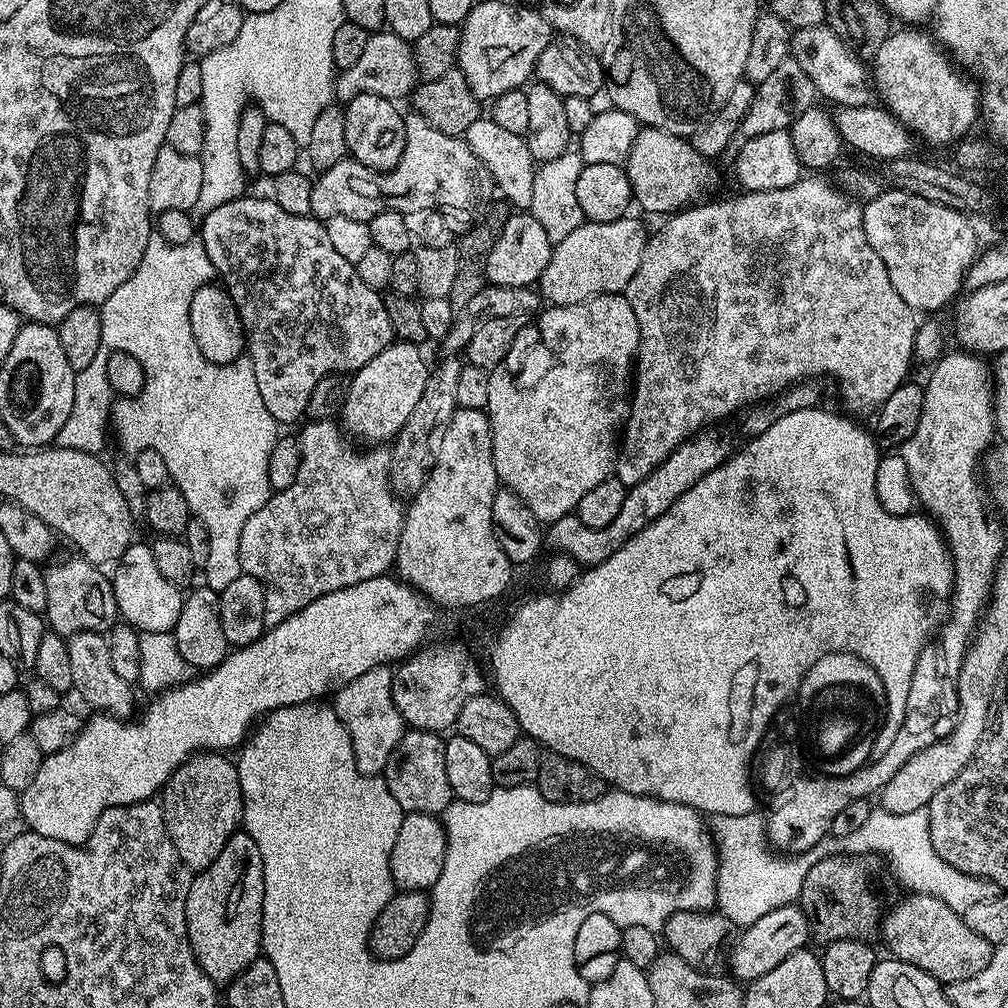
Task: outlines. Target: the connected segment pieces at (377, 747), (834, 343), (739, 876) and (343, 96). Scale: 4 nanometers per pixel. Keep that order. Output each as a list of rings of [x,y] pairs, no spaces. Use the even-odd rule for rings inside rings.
[[[388,666],[366,670],[366,674],[354,678],[354,682],[341,688],[334,696],[338,718],[350,734],[358,770],[367,776],[380,776],[383,773],[390,754],[394,754],[406,731],[404,719],[401,718],[392,697],[393,675],[393,669]]]
[[[805,175],[794,182],[794,186],[786,186],[786,190],[741,191],[740,196],[733,200],[716,200],[713,204],[697,203],[669,215],[665,219],[668,221],[657,232],[653,231],[649,235],[648,245],[642,254],[642,266],[638,266],[638,274],[630,278],[626,289],[634,318],[638,318],[640,350],[634,361],[634,387],[630,397],[632,411],[622,429],[614,469],[614,475],[624,485],[642,482],[642,478],[649,476],[679,444],[689,440],[701,428],[727,421],[724,420],[727,416],[735,417],[741,410],[783,393],[784,389],[810,376],[834,378],[838,385],[838,396],[840,392],[844,399],[843,411],[856,418],[861,418],[867,412],[875,413],[884,405],[886,398],[890,398],[890,394],[894,394],[894,390],[898,390],[898,386],[909,379],[908,371],[914,365],[917,313],[906,306],[906,302],[902,302],[898,290],[894,290],[894,282],[890,282],[890,274],[886,274],[886,266],[882,266],[882,258],[878,258],[878,254],[874,254],[874,246],[866,242],[861,201],[852,199],[840,191],[833,181],[831,184],[820,176],[823,175]]]
[[[877,807],[870,814],[870,818],[866,818],[864,825],[859,830],[854,830],[854,834],[846,834],[839,839],[825,839],[823,842],[809,847],[807,852],[795,854],[771,856],[768,853],[770,843],[766,831],[766,820],[763,815],[760,817],[759,811],[756,810],[750,814],[722,814],[711,817],[710,833],[716,846],[716,855],[719,857],[716,878],[716,908],[733,926],[753,924],[758,922],[758,918],[762,918],[762,914],[770,914],[770,910],[778,910],[787,904],[797,903],[800,899],[802,882],[806,882],[806,874],[810,874],[810,868],[817,864],[822,857],[839,852],[851,854],[857,858],[867,857],[867,852],[873,852],[876,856],[884,856],[889,870],[908,887],[908,890],[921,896],[938,898],[942,902],[946,902],[946,906],[950,906],[950,910],[961,914],[970,910],[970,906],[974,906],[974,902],[986,902],[998,892],[996,885],[985,880],[983,876],[962,874],[962,870],[954,870],[954,866],[950,866],[946,862],[942,862],[942,858],[938,858],[938,854],[930,842],[930,818],[927,808],[913,810],[910,814],[890,814],[884,808]]]
[[[387,30],[373,32],[366,42],[366,50],[362,50],[362,58],[354,62],[354,66],[343,69],[334,80],[334,96],[337,101],[347,102],[358,94],[378,94],[393,102],[407,97],[418,83],[416,57],[411,43],[398,34]]]

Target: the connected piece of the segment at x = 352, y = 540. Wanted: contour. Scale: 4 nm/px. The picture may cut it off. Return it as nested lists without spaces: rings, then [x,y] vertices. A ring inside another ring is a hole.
[[[314,420],[305,423],[305,425],[305,428],[300,432],[300,436],[298,435],[298,443],[300,445],[298,478],[294,478],[293,484],[286,490],[273,492],[268,497],[268,501],[262,506],[262,510],[254,513],[250,518],[250,522],[246,522],[246,526],[242,526],[242,534],[238,542],[241,573],[258,578],[258,582],[262,582],[264,587],[264,593],[266,594],[266,618],[264,622],[268,626],[280,624],[286,618],[298,614],[298,610],[310,606],[310,602],[314,602],[334,590],[342,590],[346,586],[354,586],[358,582],[366,582],[370,578],[378,578],[385,575],[395,565],[398,542],[404,525],[406,504],[398,493],[392,489],[392,483],[390,482],[391,451],[384,446],[368,446],[363,449],[365,452],[359,452],[355,448],[357,445],[342,431],[341,425],[332,420]]]

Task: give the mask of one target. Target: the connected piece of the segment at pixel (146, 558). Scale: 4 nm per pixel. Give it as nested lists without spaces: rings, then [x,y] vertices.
[[[132,543],[126,550],[126,554],[122,554],[122,558],[116,561],[114,571],[110,579],[119,619],[139,633],[171,633],[178,622],[178,614],[182,614],[184,596],[178,585],[170,582],[170,578],[165,578],[159,572],[157,564],[154,563],[151,543]]]

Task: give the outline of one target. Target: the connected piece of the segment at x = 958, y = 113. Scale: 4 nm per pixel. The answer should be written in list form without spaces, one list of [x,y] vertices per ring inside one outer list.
[[[904,30],[889,32],[886,42],[878,46],[875,56],[870,60],[870,75],[874,85],[875,95],[879,103],[887,108],[888,112],[902,126],[906,126],[913,137],[925,140],[936,148],[955,145],[965,139],[968,132],[975,126],[981,115],[980,89],[977,81],[967,71],[961,70],[956,61],[948,55],[947,51],[927,31]]]

